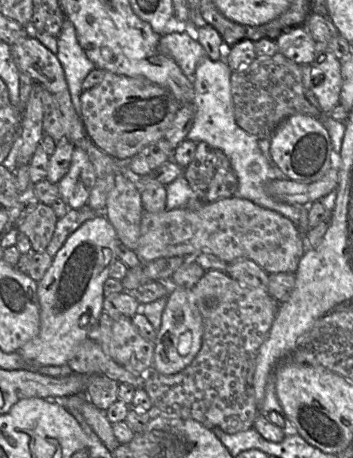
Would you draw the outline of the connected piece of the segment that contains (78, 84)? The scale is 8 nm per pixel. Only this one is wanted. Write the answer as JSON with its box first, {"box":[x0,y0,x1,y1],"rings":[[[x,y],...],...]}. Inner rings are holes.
{"box":[56,19,96,118],"rings":[[[68,19],[64,21],[57,36],[57,45],[56,56],[62,65],[72,103],[77,114],[82,118],[81,94],[84,91],[82,82],[88,73],[96,67],[80,46],[76,29]]]}

